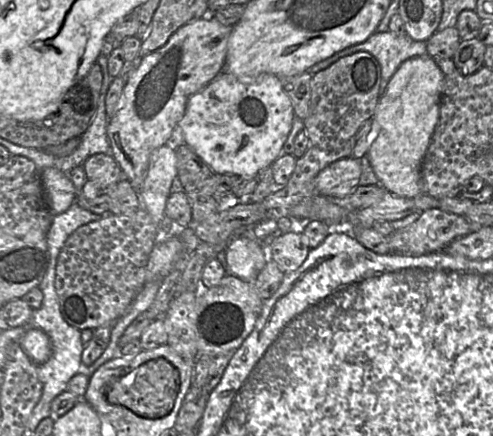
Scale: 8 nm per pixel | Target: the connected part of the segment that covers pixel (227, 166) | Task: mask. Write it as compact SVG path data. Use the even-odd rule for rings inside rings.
M222 72L203 90L189 98L178 126L185 144L215 174L251 180L281 156L281 149L292 129L294 115L283 79L278 76L262 74L256 77L255 83L244 83L234 75Z

